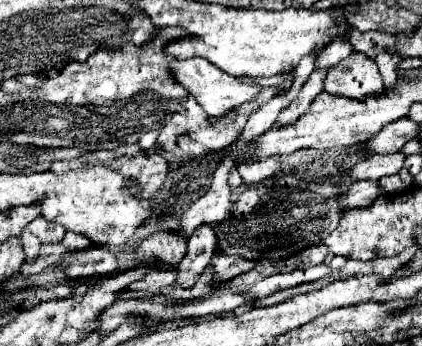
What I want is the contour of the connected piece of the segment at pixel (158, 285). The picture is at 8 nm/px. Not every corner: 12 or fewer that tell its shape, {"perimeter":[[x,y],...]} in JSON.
{"perimeter":[[152,269],[119,299],[158,295],[178,269]]}

